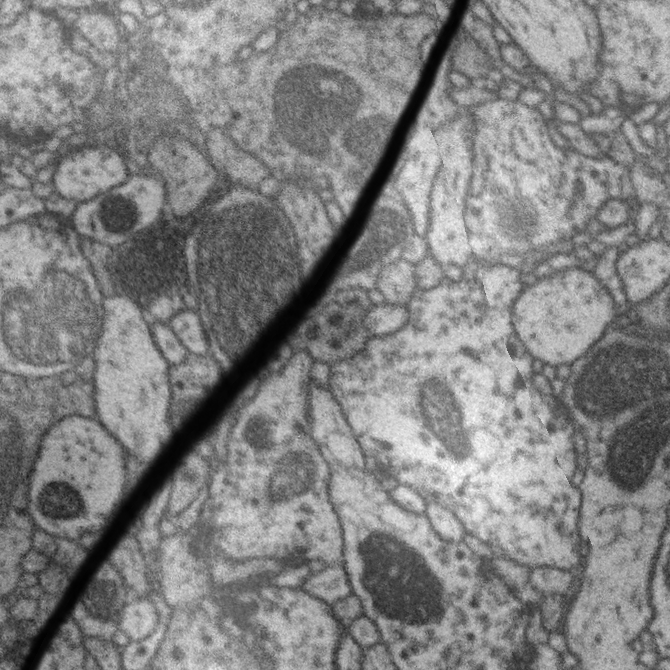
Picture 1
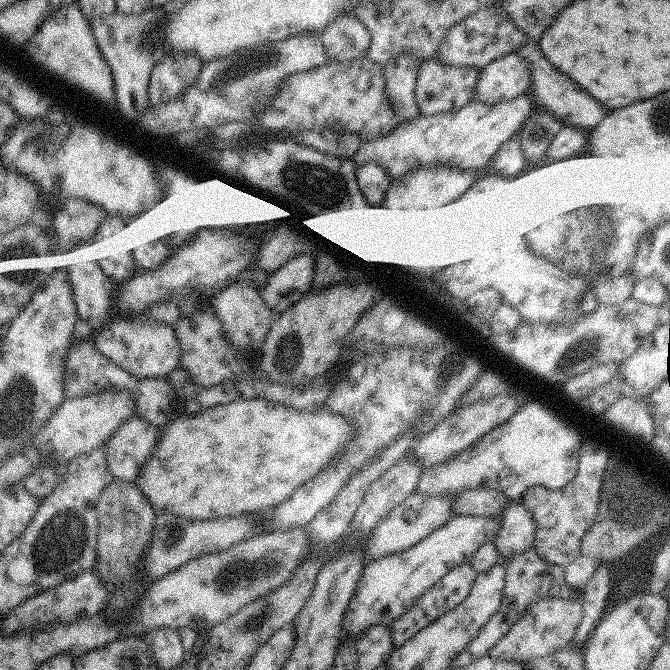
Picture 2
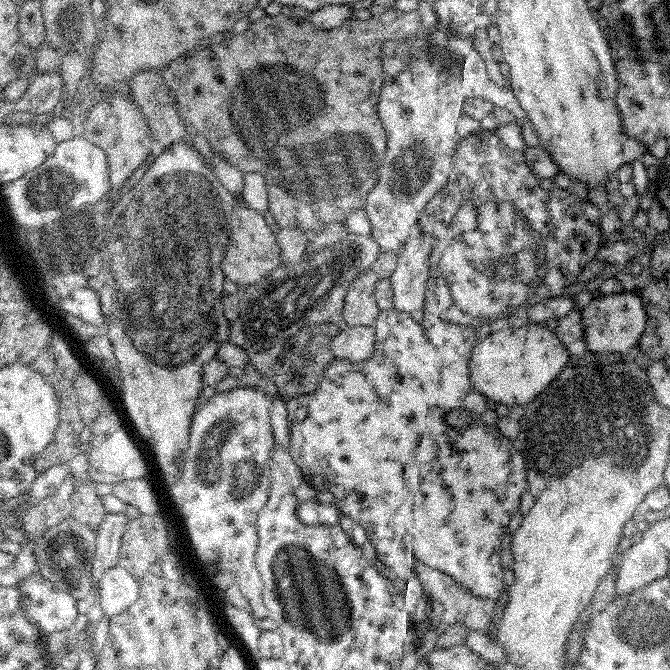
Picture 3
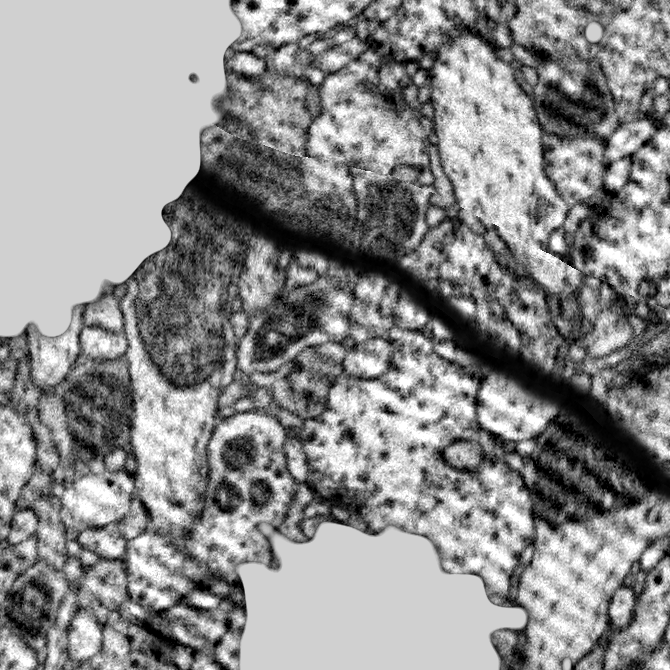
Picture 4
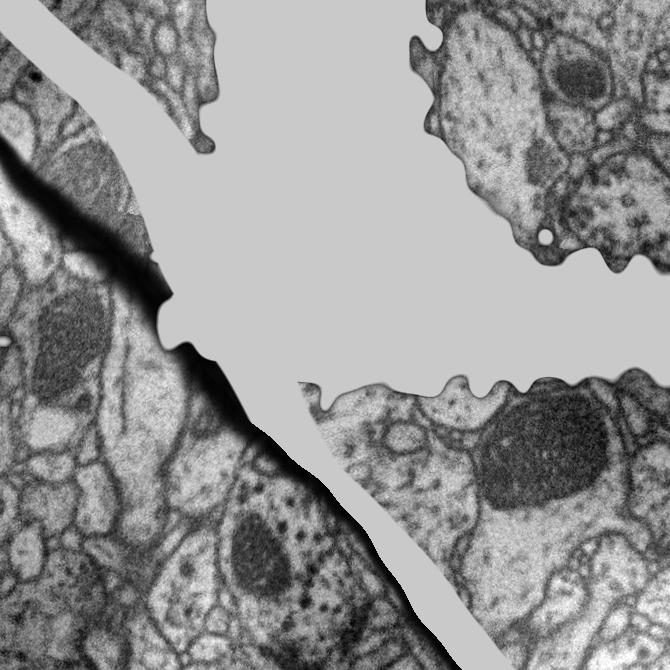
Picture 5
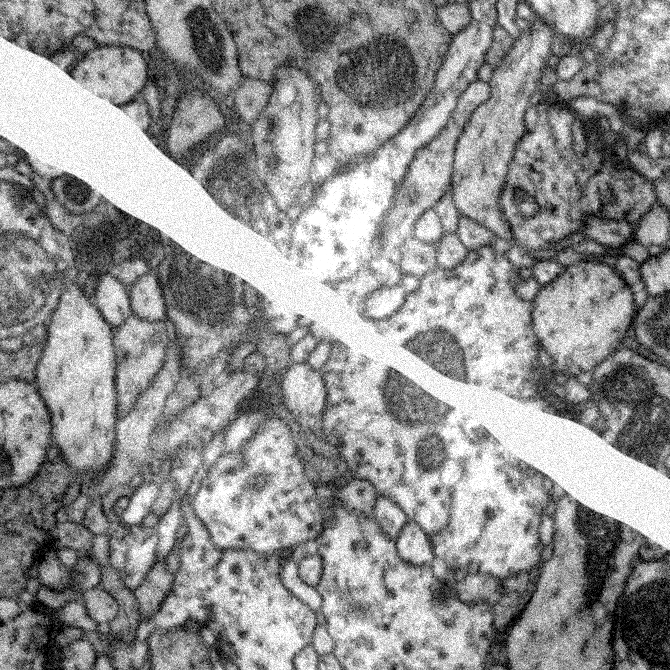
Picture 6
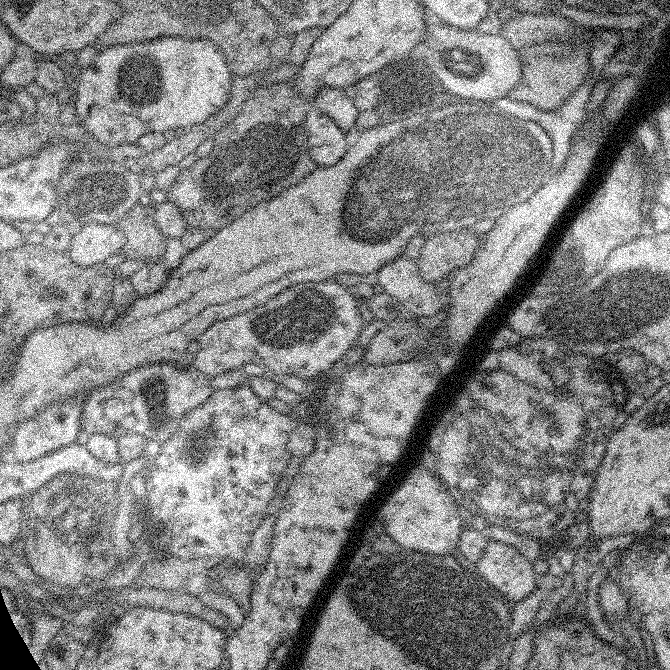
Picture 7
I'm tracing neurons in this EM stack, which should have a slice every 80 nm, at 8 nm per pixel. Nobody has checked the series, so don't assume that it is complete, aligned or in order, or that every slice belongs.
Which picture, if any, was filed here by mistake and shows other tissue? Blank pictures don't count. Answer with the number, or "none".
2

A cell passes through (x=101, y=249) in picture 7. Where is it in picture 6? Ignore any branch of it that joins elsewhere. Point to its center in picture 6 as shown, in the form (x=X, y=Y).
(x=102, y=607)

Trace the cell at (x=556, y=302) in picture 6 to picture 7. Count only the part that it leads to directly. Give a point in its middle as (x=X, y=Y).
(x=415, y=509)

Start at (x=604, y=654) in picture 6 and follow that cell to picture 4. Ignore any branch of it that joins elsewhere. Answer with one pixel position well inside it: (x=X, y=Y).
(x=610, y=475)

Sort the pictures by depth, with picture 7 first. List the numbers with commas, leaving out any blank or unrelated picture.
7, 5, 4, 3, 1, 6

